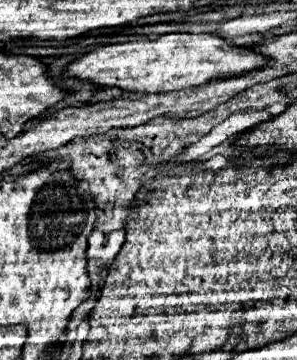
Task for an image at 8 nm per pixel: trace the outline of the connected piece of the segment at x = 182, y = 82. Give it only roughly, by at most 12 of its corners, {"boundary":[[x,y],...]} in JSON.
{"boundary":[[218,35],[96,47],[64,77],[170,93],[264,57]]}

